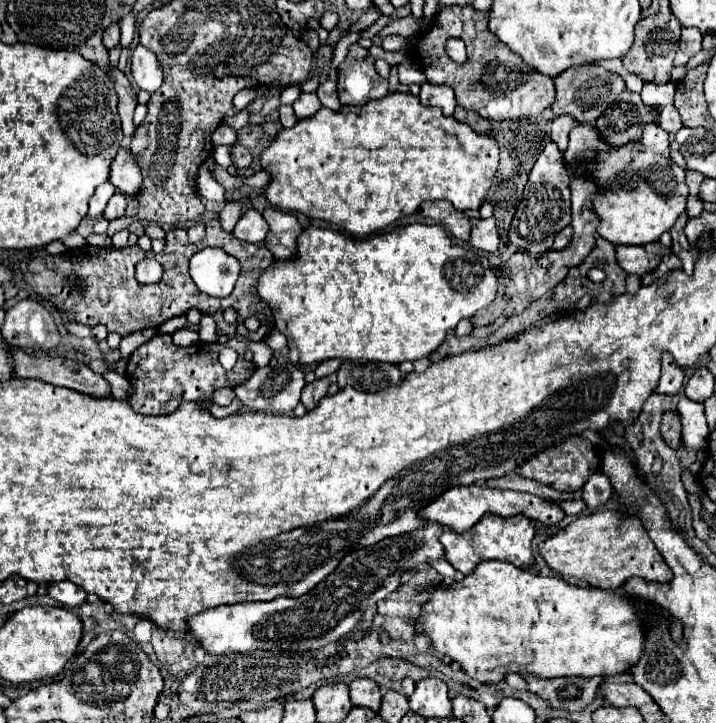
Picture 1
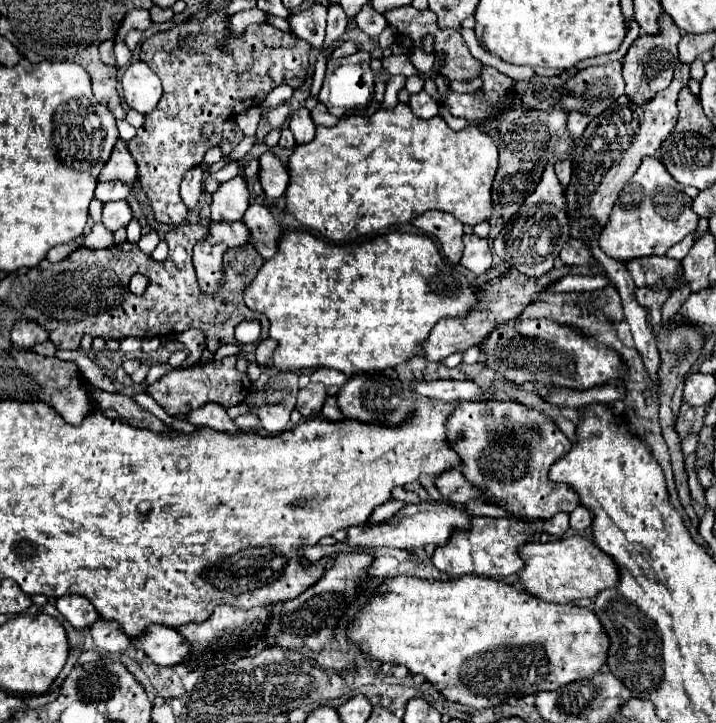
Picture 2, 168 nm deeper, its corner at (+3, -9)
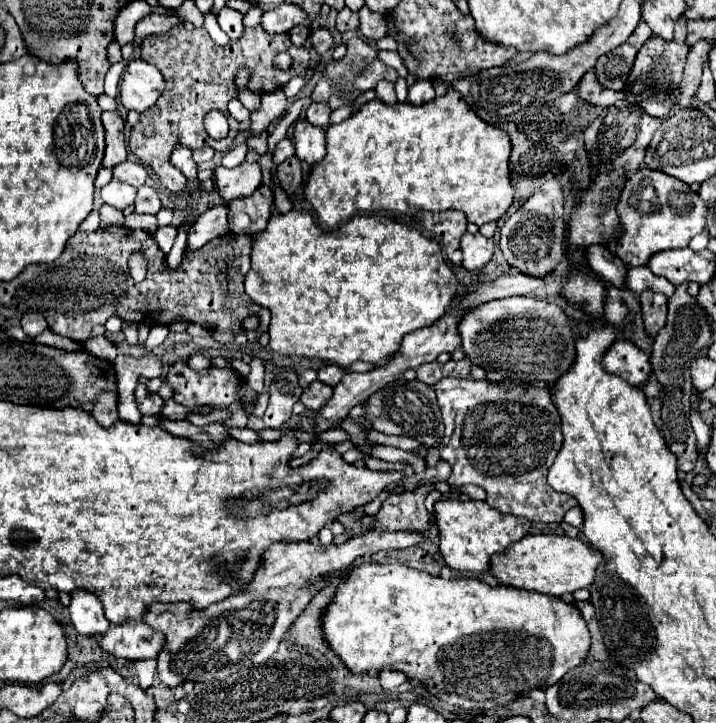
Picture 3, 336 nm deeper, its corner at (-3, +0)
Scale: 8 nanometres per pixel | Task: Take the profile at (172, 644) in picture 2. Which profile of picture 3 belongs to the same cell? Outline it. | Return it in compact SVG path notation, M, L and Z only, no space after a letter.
M111 624L109 632L103 634L101 648L115 658L145 660L157 658L165 646L165 634L153 630L149 624Z

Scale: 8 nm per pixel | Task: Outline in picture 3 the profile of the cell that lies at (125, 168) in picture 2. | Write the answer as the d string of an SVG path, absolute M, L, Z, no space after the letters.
M103 112L103 124L105 124L105 168L115 168L117 164L127 160L127 142L123 136L123 118L115 112Z

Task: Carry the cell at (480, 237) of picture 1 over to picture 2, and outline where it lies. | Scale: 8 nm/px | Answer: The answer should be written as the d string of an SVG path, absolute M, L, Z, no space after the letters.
M465 235L463 243L465 243L465 249L463 249L459 263L475 275L485 273L491 267L491 249L489 249L487 239L481 239L475 235Z

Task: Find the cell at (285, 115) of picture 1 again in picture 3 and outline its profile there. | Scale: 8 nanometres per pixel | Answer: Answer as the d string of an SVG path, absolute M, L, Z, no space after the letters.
M283 138L277 146L275 146L275 164L283 162L285 158L293 156L295 154L295 146L293 146L293 140L291 138Z

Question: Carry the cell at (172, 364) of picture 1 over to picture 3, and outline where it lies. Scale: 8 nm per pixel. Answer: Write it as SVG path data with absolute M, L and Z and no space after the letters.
M179 360L179 362L175 362L169 368L169 372L167 372L167 376L165 376L163 382L173 388L173 392L175 392L173 398L179 404L183 404L183 406L187 406L191 410L197 408L197 406L201 406L201 404L209 404L213 408L227 406L231 410L231 418L225 424L236 428L245 428L247 426L248 416L243 412L243 408L241 408L241 398L237 396L237 390L243 384L243 378L233 368L215 368L215 366L209 366L205 370L195 372L195 370L191 370L187 366L187 362Z

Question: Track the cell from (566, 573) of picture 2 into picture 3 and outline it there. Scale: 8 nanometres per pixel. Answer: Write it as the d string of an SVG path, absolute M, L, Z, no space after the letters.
M527 534L519 542L511 544L507 552L493 556L491 564L491 572L499 580L499 584L511 584L513 588L563 596L591 586L597 566L605 564L605 556L579 538L559 534Z

